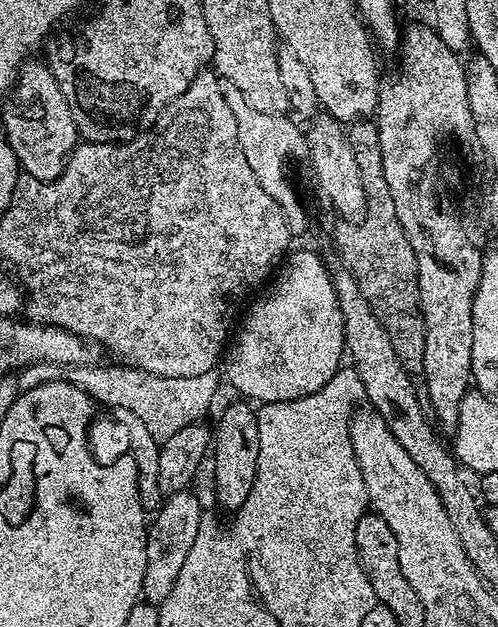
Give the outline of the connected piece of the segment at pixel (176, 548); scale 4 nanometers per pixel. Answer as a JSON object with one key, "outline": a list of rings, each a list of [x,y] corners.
{"outline":[[[194,491],[172,492],[164,499],[158,512],[154,513],[147,529],[147,565],[143,579],[142,599],[147,602],[161,602],[169,598],[181,566],[193,550],[193,541],[197,539],[199,528],[205,523],[203,508],[194,496]]]}

